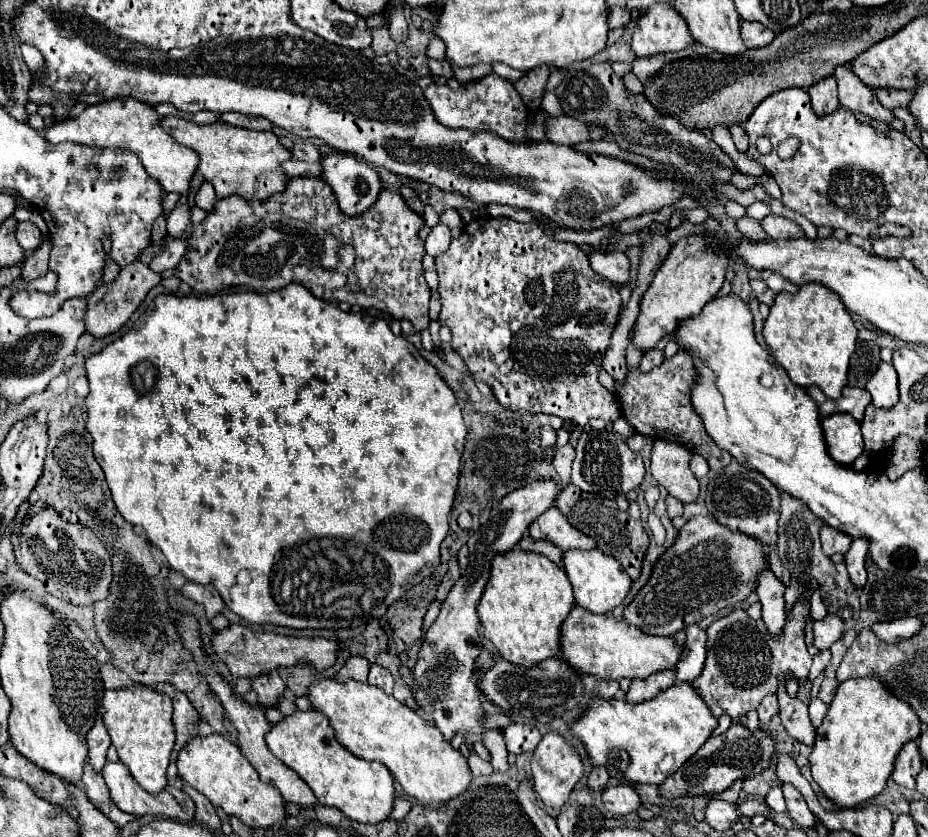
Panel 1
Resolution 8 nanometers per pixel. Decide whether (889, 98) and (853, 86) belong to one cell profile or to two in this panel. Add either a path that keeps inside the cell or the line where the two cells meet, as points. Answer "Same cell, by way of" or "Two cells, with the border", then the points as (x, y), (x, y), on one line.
Two cells, with the border (873, 89), (876, 98), (878, 98), (878, 100), (880, 101), (880, 104), (882, 104), (884, 108), (888, 108), (888, 110), (892, 111)

